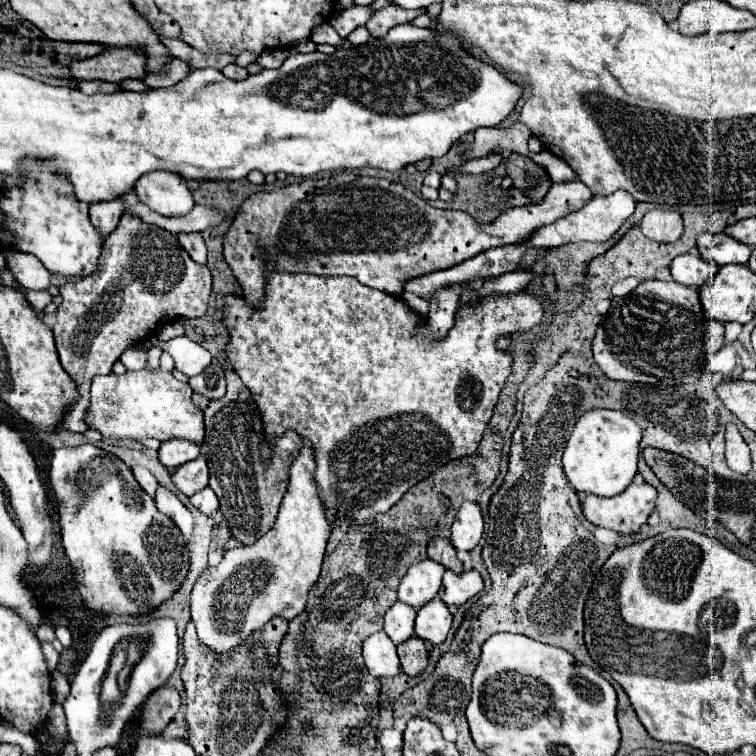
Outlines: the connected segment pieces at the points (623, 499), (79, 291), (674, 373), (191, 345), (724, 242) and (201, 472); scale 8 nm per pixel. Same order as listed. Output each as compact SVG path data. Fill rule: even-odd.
M630 484L624 492L614 498L602 498L586 494L582 502L582 512L594 526L610 528L620 534L634 534L646 524L648 516L654 512L656 488L650 484Z
M124 212L118 228L104 242L96 272L92 272L92 276L66 280L66 284L60 286L62 304L58 304L56 312L42 316L44 324L54 332L60 362L76 382L80 394L66 410L60 428L70 432L88 430L82 418L88 406L90 380L96 374L110 374L114 362L118 362L126 348L142 344L176 316L204 316L210 292L210 270L186 254L176 234L144 224L140 218ZM116 286L120 286L120 292L108 292L116 290Z
M644 280L638 288L622 298L612 298L610 310L602 316L598 332L594 336L592 352L594 362L610 380L644 382L644 384L690 384L696 382L704 366L724 344L724 324L712 320L698 298L698 290L682 286L678 282Z
M152 336L144 342L144 346L146 348L160 346L162 350L166 350L174 358L176 368L180 372L184 372L186 376L196 376L196 374L204 372L204 368L208 368L208 364L212 362L212 354L206 348L202 348L200 344L186 338L186 336L168 340L168 342L162 342L156 336Z
M700 234L698 250L706 260L716 264L718 268L734 262L746 264L752 252L746 244L740 244L738 240L732 240L726 234Z
M196 458L196 460L190 460L188 464L182 464L182 468L176 468L172 472L172 482L186 496L200 492L202 488L208 486L208 464L206 464L206 460Z

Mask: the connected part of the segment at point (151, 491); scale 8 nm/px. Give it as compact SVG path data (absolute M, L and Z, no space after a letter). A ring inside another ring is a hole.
M134 466L134 468L132 468L132 474L134 474L136 482L144 488L144 492L146 492L150 498L154 498L154 496L156 496L156 488L158 488L158 480L154 478L154 474L152 474L150 470L142 468L142 466Z

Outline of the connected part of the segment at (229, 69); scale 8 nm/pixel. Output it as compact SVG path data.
M228 64L228 66L222 70L222 74L224 74L226 78L232 78L232 80L244 80L244 78L250 76L246 68L240 68L240 66L236 66L236 64Z

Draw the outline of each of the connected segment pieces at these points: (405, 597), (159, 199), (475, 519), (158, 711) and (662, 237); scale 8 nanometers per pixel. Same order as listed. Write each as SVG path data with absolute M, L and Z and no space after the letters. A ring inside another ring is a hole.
M430 558L412 564L412 568L408 568L406 576L400 580L398 600L418 610L438 594L444 570L446 568L442 564L436 564Z
M148 172L134 190L142 204L162 216L184 216L194 208L186 180L172 172Z
M464 502L452 524L452 544L456 550L472 550L484 532L482 514L476 502Z
M172 686L154 690L142 708L142 732L158 734L174 718L180 708L180 694Z
M650 210L640 222L646 238L656 242L676 242L682 236L682 216L672 210Z

